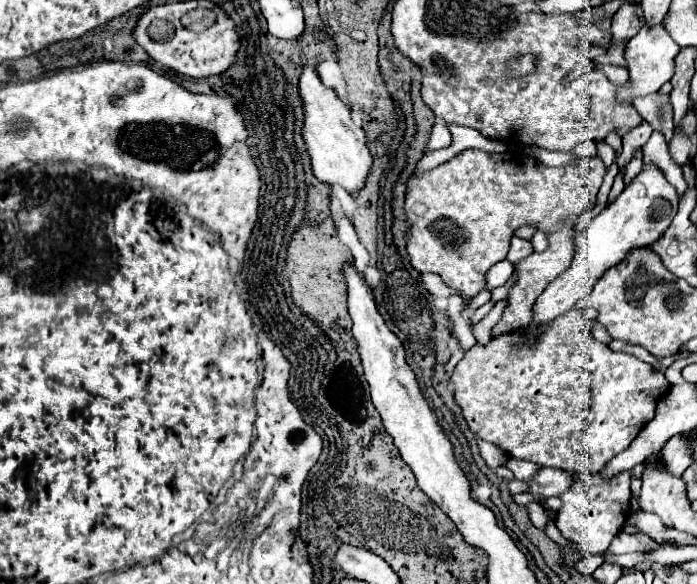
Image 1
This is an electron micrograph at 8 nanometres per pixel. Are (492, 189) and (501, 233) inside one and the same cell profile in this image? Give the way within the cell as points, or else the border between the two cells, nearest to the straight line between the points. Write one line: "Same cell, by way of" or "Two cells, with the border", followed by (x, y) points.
Same cell, by way of (500, 211)

